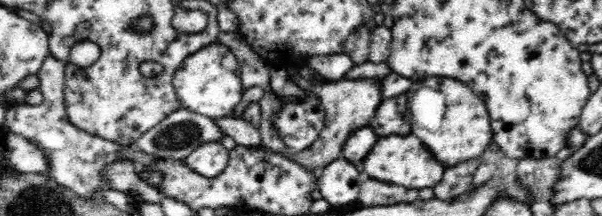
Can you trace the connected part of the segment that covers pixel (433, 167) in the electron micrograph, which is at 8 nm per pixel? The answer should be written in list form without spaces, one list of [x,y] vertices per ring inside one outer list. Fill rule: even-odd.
[[[390,135],[379,138],[372,152],[369,152],[362,163],[371,179],[417,190],[437,186],[442,178],[441,174],[444,174],[443,170],[446,169],[437,160],[433,160],[433,154],[425,148],[425,144],[417,136],[407,135]]]

